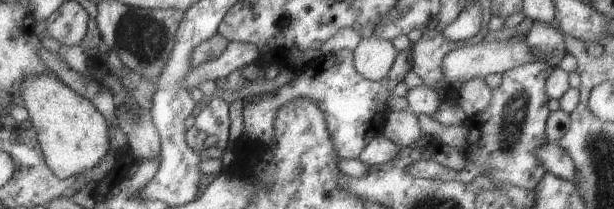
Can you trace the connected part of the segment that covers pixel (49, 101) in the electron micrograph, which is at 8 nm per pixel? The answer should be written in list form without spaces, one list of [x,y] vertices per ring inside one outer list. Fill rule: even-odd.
[[[54,73],[28,75],[28,78],[24,78],[22,100],[42,158],[56,178],[66,179],[78,174],[89,176],[91,170],[109,152],[107,120],[86,98],[81,98],[58,80]]]

